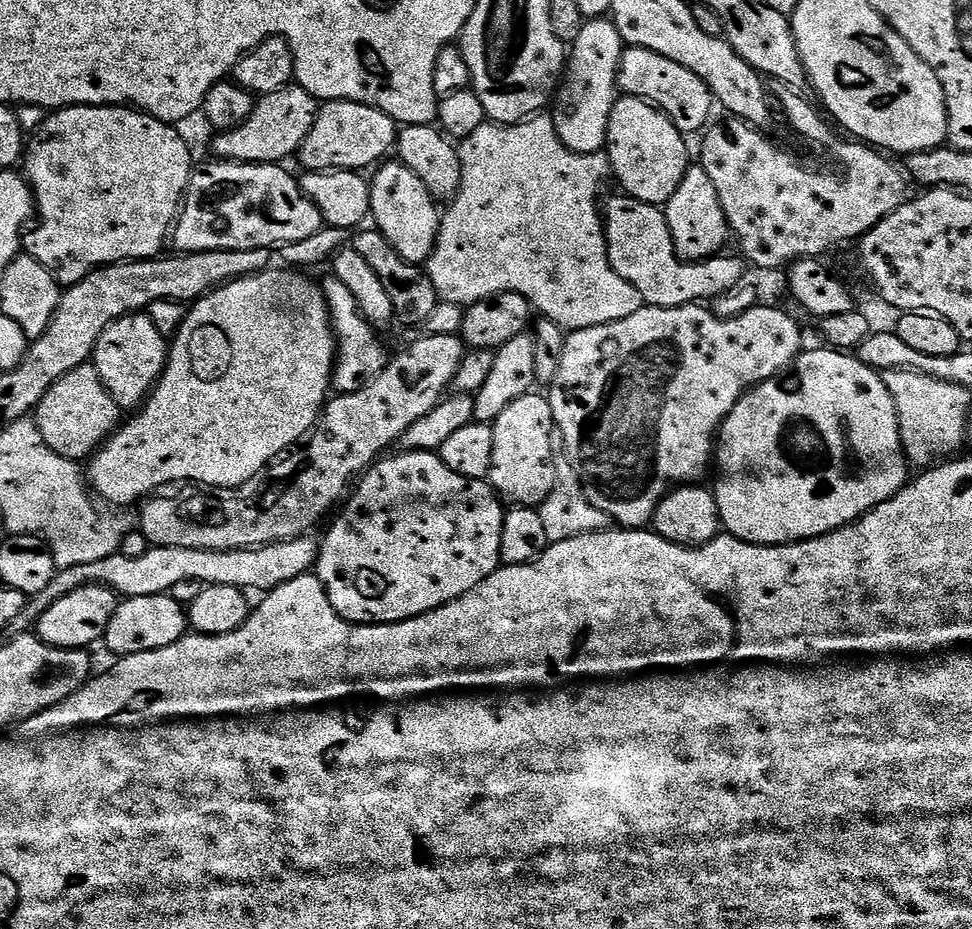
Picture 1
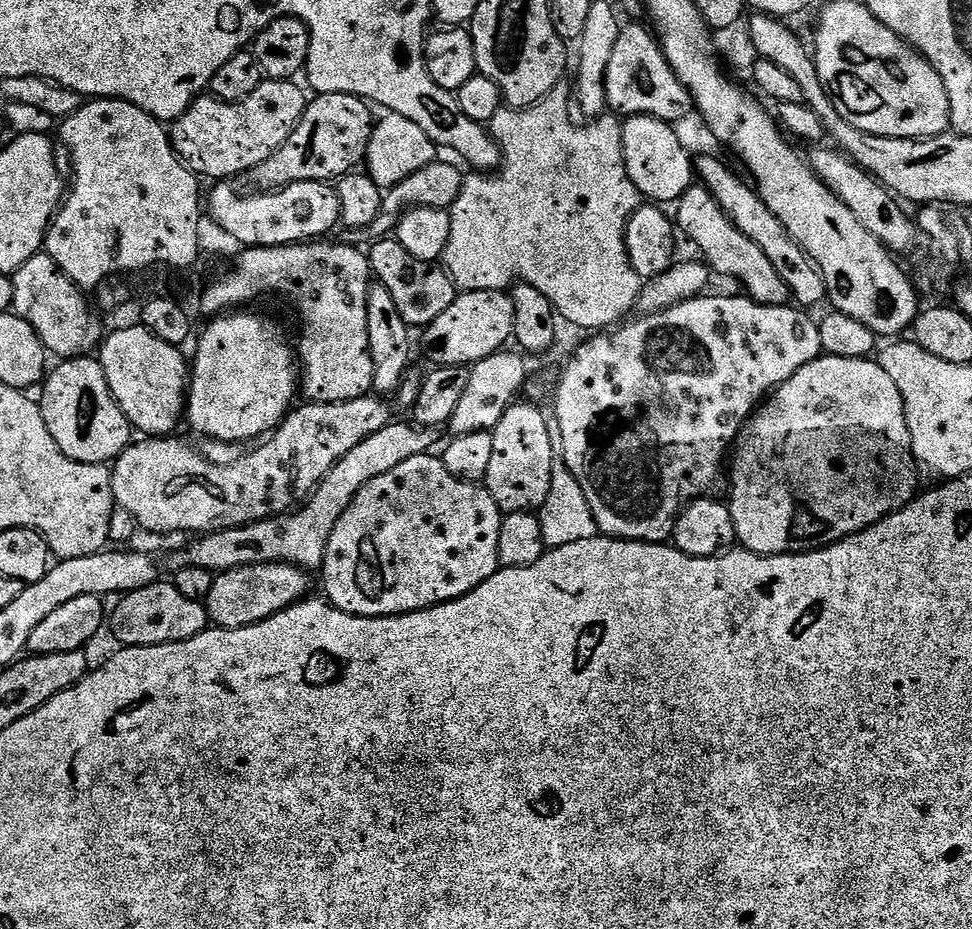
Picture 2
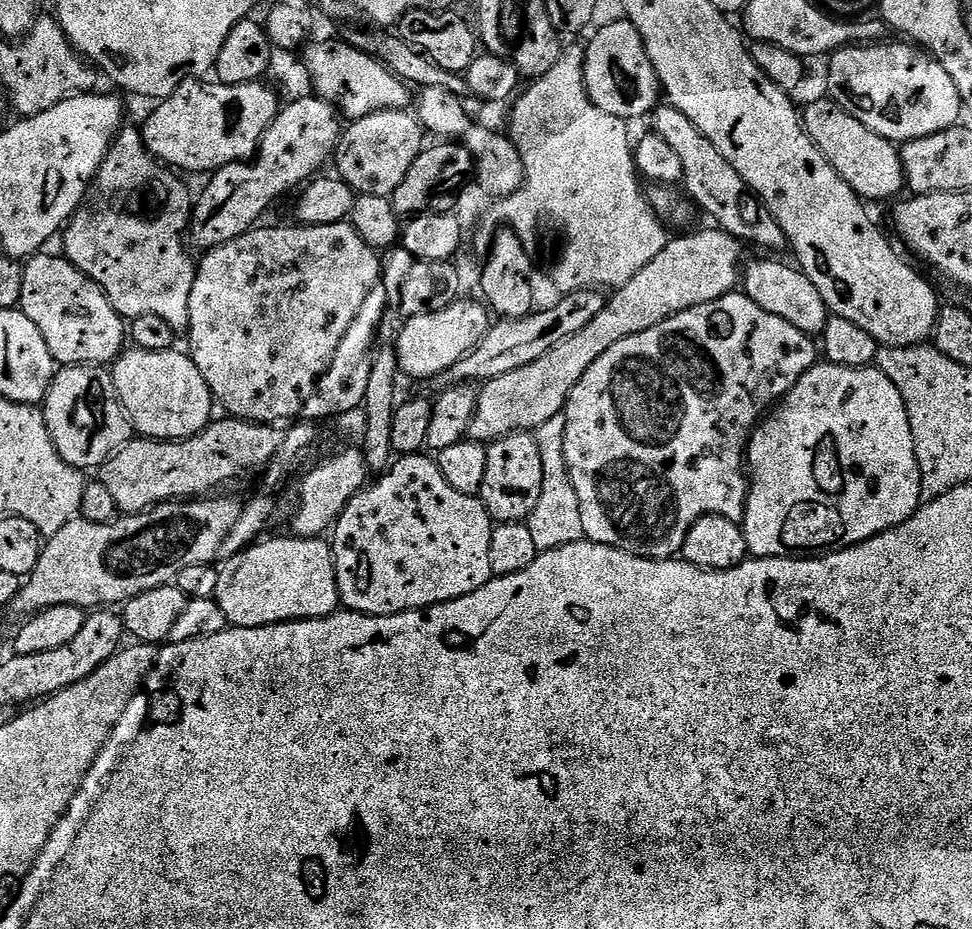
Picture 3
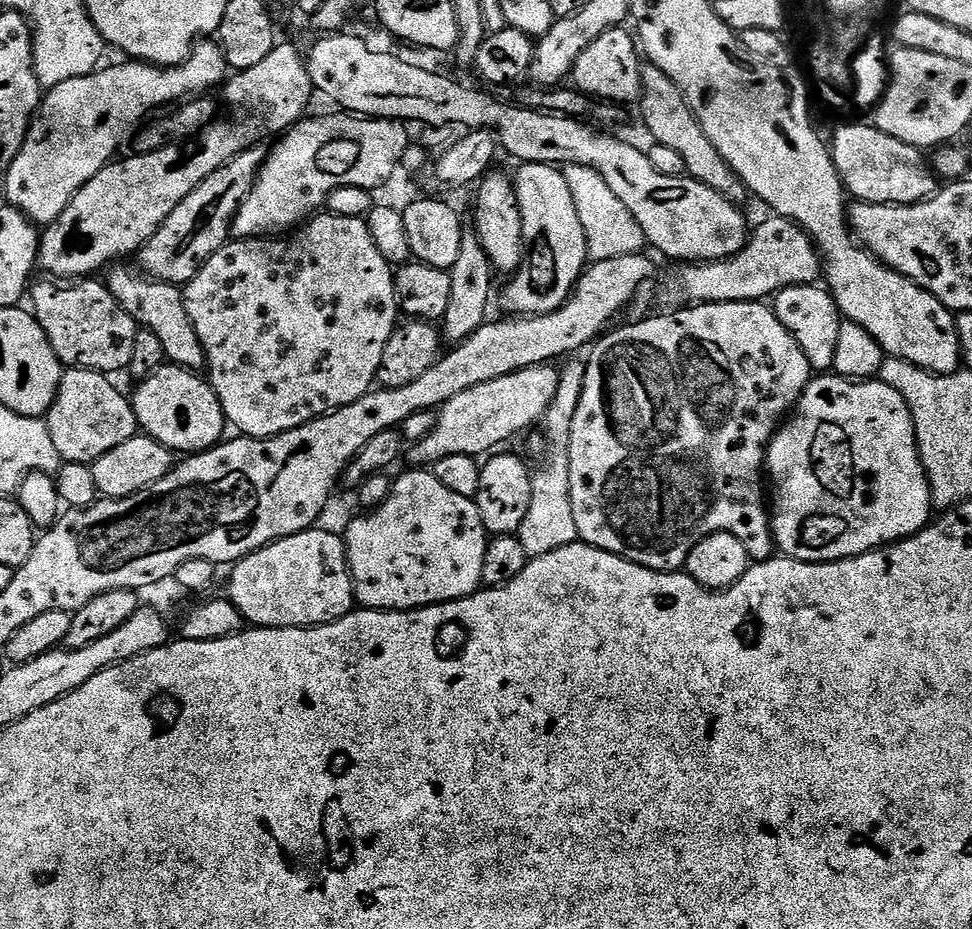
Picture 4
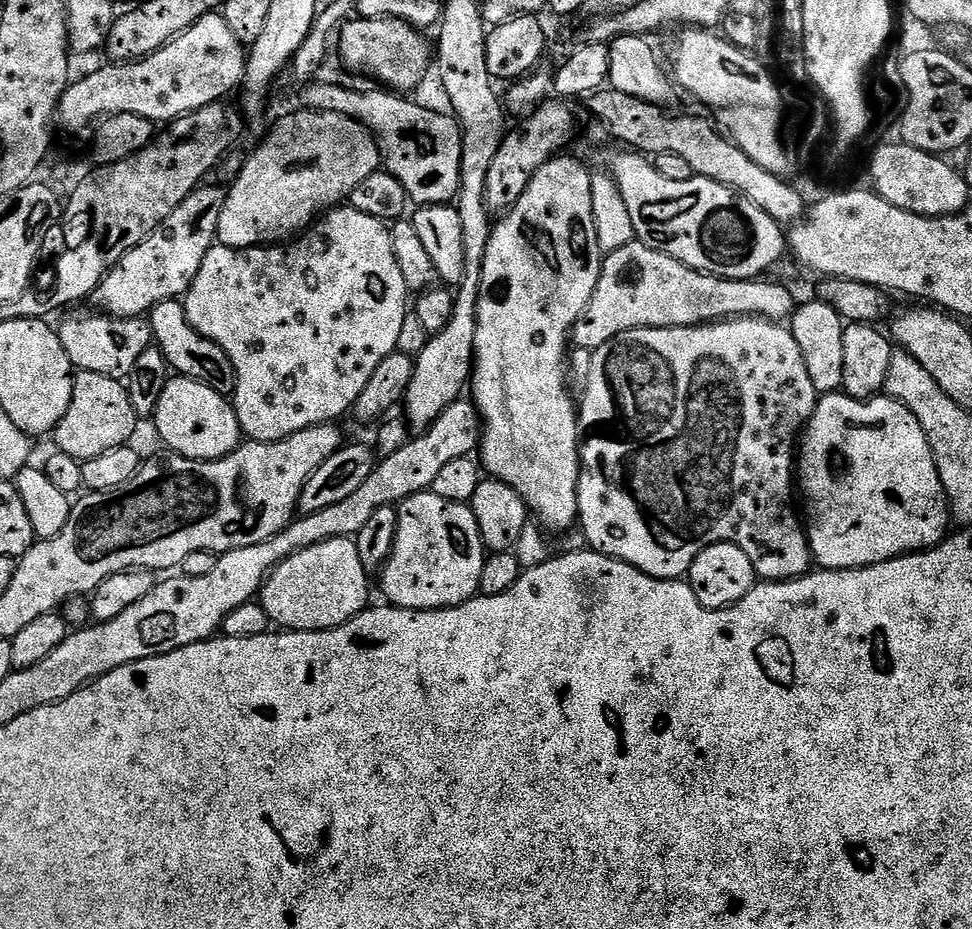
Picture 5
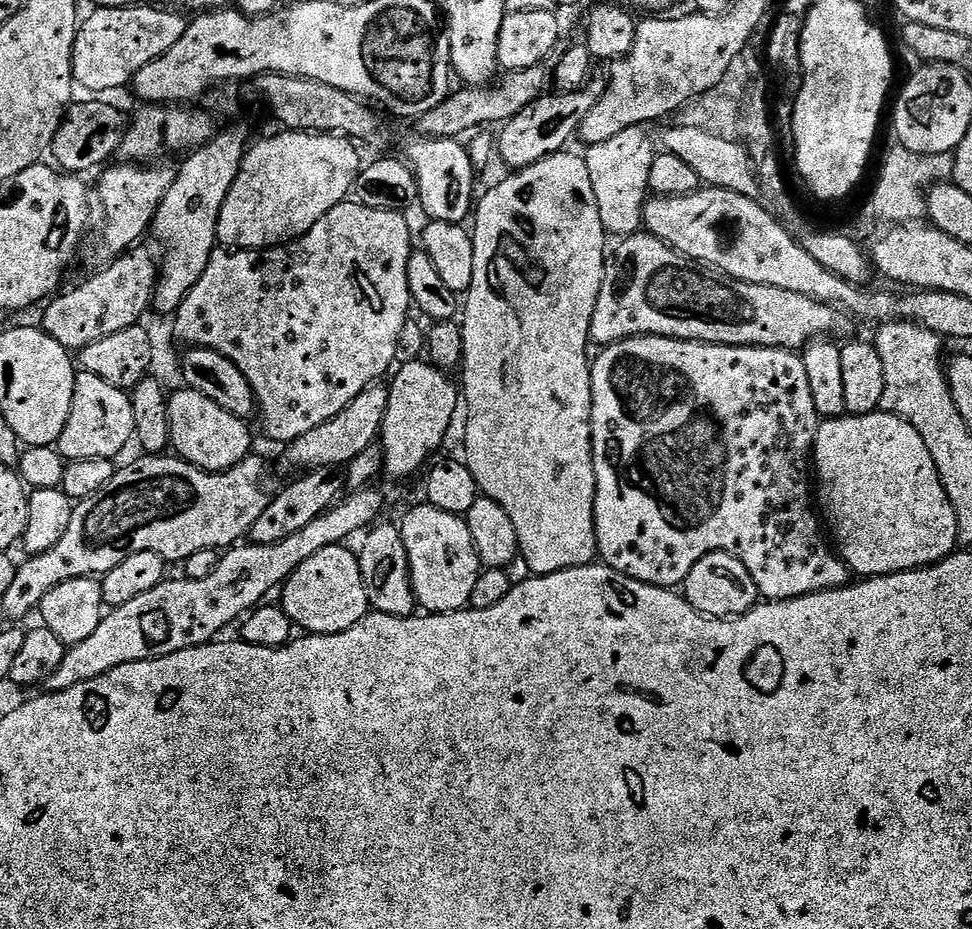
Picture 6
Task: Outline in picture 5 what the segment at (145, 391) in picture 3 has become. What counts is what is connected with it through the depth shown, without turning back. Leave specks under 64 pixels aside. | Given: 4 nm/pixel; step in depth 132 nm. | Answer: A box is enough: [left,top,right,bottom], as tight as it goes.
[154,374,242,460]

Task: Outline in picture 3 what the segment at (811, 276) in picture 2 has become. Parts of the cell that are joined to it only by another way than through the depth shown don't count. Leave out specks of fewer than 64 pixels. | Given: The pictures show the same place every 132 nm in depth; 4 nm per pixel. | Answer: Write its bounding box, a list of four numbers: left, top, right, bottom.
[650,106,789,254]

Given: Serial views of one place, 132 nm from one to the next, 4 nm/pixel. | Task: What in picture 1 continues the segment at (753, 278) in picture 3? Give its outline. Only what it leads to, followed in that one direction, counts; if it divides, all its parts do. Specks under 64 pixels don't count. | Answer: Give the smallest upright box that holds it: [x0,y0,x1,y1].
[662,166,730,262]

